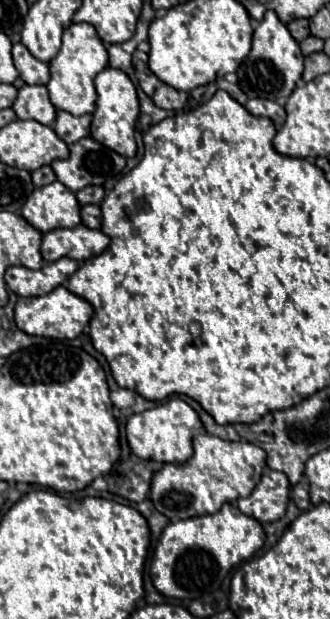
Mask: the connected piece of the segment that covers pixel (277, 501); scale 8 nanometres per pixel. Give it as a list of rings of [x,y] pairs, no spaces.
[[[266,470],[260,484],[252,490],[250,496],[238,498],[236,506],[258,522],[272,522],[284,516],[290,502],[290,482],[284,472]]]

